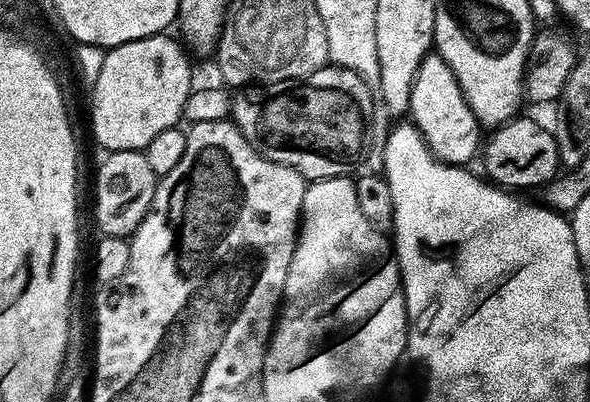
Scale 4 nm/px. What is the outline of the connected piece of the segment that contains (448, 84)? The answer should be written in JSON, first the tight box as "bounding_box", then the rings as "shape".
{"bounding_box":[408,54,483,166],"shape":[[[430,54],[421,60],[419,70],[413,79],[408,115],[413,116],[412,127],[420,132],[425,145],[440,163],[465,166],[470,163],[468,160],[476,152],[478,155],[479,145],[483,140],[482,129],[471,106],[465,100],[451,66],[447,66],[447,62],[441,56]]]}

